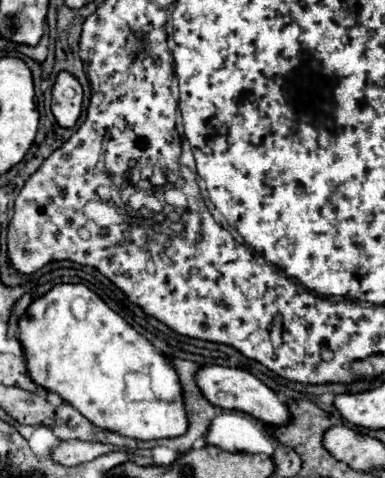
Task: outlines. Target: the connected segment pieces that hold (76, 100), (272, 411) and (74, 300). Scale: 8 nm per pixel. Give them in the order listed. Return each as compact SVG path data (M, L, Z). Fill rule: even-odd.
M60 72L52 88L52 114L62 128L74 128L82 112L82 86L68 74Z
M202 366L196 370L196 386L200 388L202 396L218 408L224 410L240 410L250 416L254 416L260 422L266 422L268 426L280 426L290 420L286 404L266 386L262 384L254 374L240 370L240 368L228 368L228 366Z
M56 284L50 292L32 300L26 314L18 320L18 340L24 350L26 374L30 380L48 392L56 392L92 424L136 440L174 438L186 432L188 422L182 404L180 380L168 358L156 352L144 336L140 336L84 284Z

